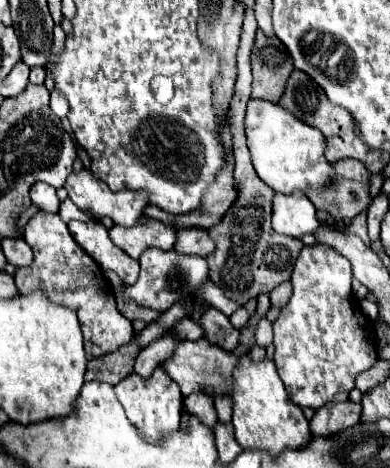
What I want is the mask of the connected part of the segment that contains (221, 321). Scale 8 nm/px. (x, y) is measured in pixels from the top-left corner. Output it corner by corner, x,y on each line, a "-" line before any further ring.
208,308
202,318
200,318
200,326
204,330
204,338
210,344
216,344
224,350
234,350
238,346
238,338
240,338
240,330
236,330
228,316
224,316
222,312
218,312
216,308

